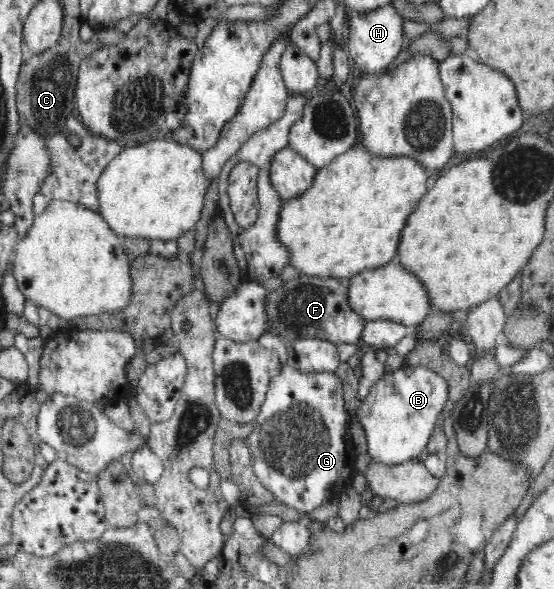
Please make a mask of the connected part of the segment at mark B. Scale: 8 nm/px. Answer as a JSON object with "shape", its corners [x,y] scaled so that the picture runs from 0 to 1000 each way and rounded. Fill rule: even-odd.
{"shape":[[[769,621],[729,623],[691,637],[668,657],[648,691],[648,715],[662,745],[662,769],[671,783],[702,791],[755,781],[787,725],[791,706],[809,681],[809,650]]]}

